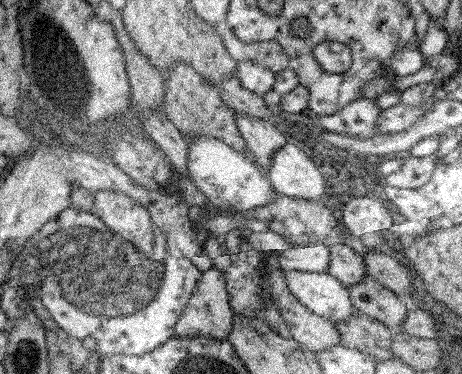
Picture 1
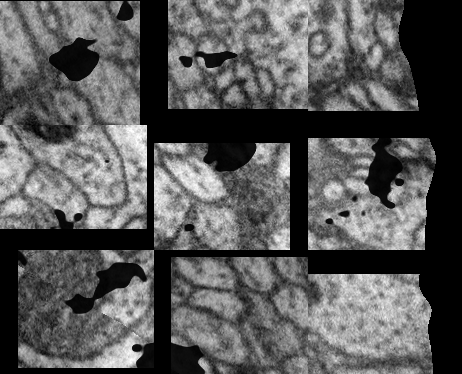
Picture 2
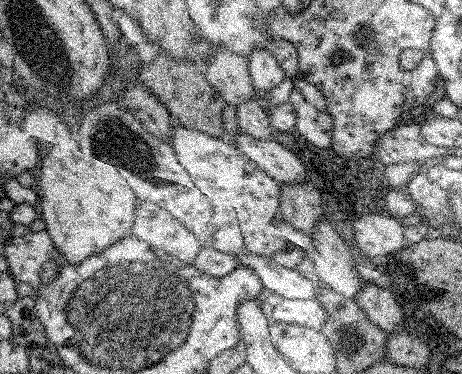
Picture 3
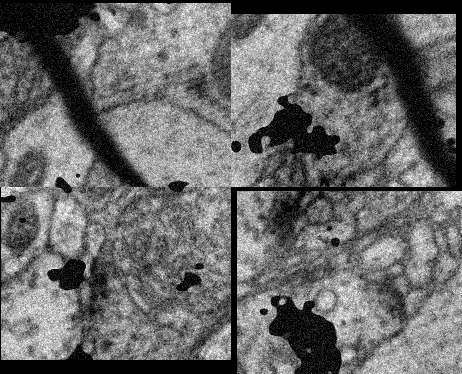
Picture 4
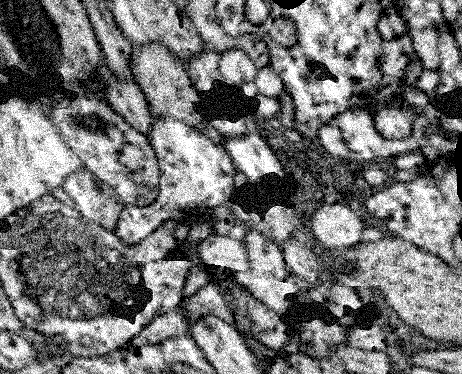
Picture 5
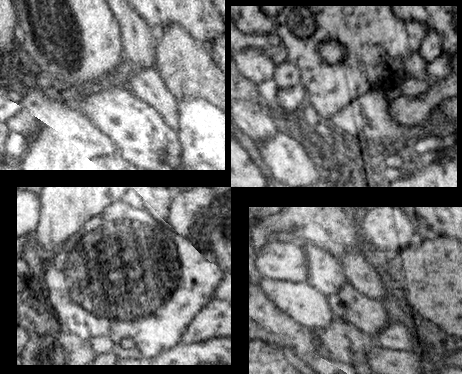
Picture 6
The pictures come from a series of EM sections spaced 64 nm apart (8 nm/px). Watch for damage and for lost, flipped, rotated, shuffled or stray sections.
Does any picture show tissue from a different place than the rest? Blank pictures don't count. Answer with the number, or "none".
4

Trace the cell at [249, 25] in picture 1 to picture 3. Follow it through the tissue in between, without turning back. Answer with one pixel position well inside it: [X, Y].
[348, 44]

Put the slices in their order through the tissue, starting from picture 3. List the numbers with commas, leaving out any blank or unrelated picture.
3, 2, 5, 6, 1

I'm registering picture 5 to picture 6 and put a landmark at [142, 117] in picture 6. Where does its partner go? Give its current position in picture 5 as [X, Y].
[121, 143]

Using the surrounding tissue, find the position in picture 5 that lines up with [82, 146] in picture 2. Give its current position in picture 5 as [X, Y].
[121, 146]

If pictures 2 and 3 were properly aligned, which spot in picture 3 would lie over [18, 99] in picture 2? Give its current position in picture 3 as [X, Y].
[99, 113]

